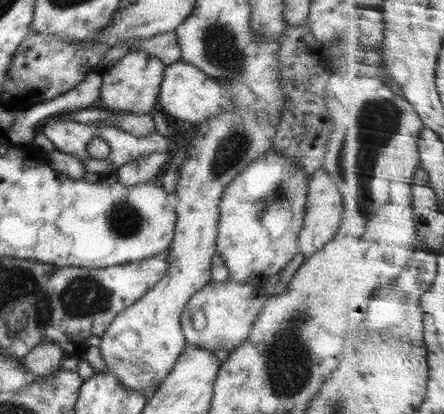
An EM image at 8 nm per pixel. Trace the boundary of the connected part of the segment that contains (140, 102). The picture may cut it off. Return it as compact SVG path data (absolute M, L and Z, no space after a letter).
M143 50L129 52L116 64L113 64L112 68L102 73L98 105L110 111L151 114L158 107L157 102L164 71L165 64L159 58Z

